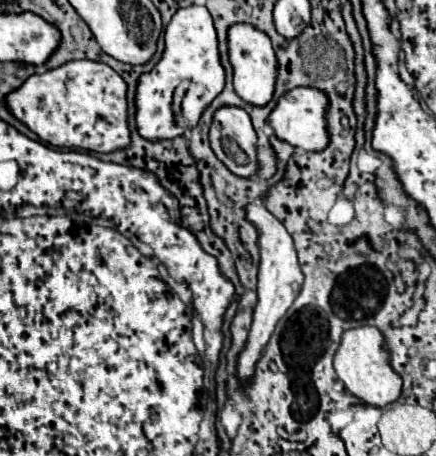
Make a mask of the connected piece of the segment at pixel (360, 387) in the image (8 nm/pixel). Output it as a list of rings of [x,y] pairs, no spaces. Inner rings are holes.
[[[357,327],[345,331],[333,357],[333,367],[345,389],[365,405],[385,407],[401,395],[401,377],[389,367],[389,355],[383,349],[383,335],[377,327]]]

